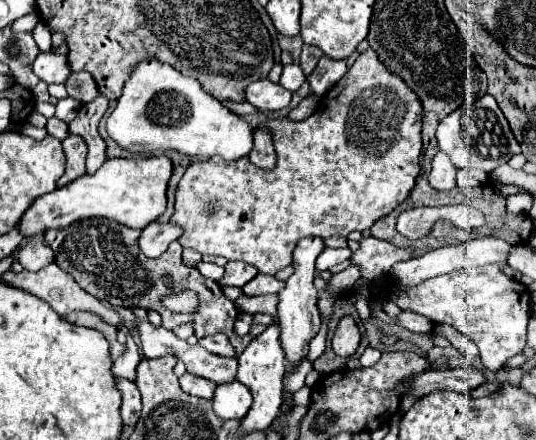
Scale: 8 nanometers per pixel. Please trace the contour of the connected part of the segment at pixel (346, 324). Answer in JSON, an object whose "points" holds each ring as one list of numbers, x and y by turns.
{"points":[[343,317,337,325,337,331,331,339,333,343,333,351,341,357,349,357,355,353,357,345,359,345,359,329,357,329,357,323,353,321,353,317]]}

